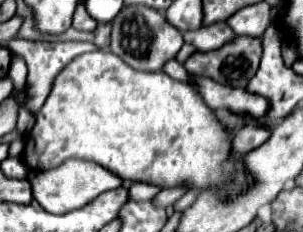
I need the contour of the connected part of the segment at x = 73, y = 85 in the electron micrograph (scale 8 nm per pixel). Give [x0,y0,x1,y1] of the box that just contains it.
[23,50,235,190]

